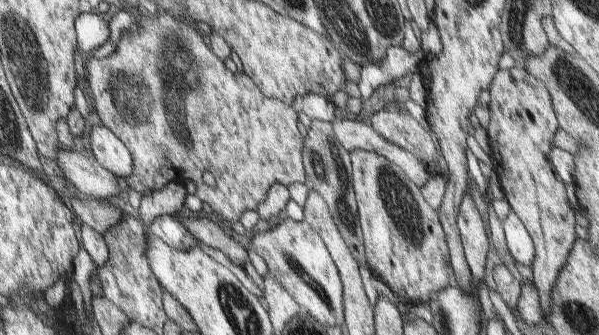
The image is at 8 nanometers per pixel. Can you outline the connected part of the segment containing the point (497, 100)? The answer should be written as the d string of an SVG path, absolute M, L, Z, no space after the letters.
M517 64L509 70L497 72L488 91L488 156L510 211L521 220L533 242L535 256L530 266L532 282L539 296L541 312L546 318L549 292L576 238L573 208L567 201L564 183L554 172L548 158L552 146L551 137L558 123L543 82Z

